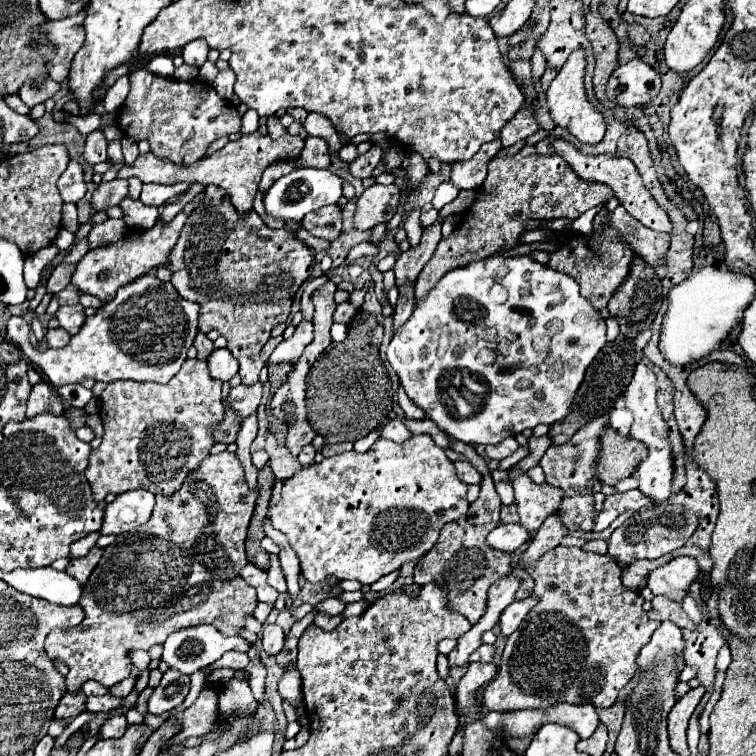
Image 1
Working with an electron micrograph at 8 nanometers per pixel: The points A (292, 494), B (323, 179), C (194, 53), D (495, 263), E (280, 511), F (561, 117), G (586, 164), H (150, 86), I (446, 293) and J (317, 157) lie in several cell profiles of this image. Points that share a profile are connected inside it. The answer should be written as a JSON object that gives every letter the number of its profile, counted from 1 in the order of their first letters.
{"A":1,"B":2,"C":3,"D":4,"E":1,"F":5,"G":6,"H":7,"I":4,"J":8}

